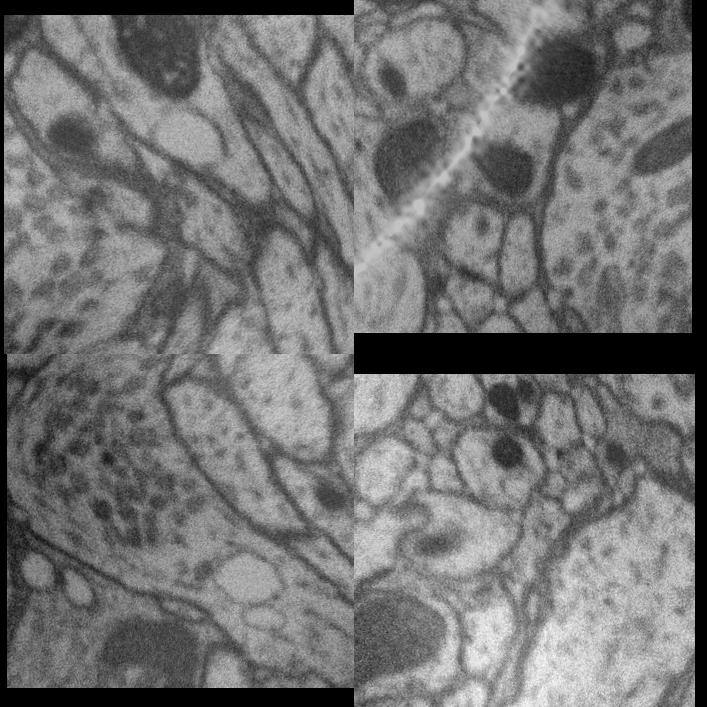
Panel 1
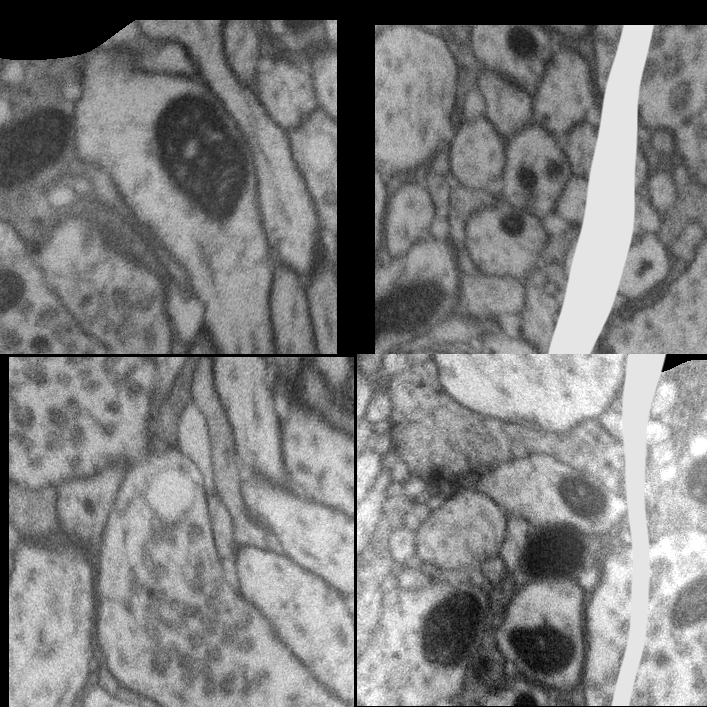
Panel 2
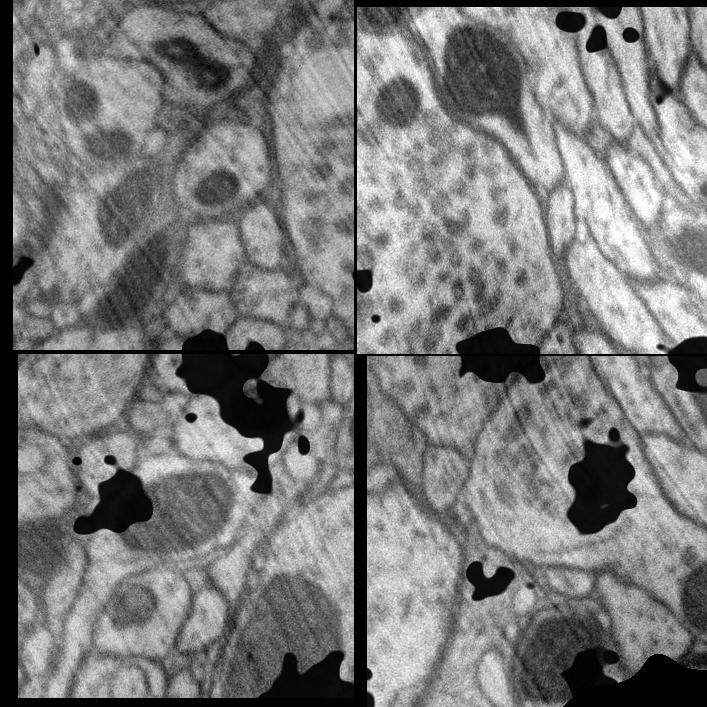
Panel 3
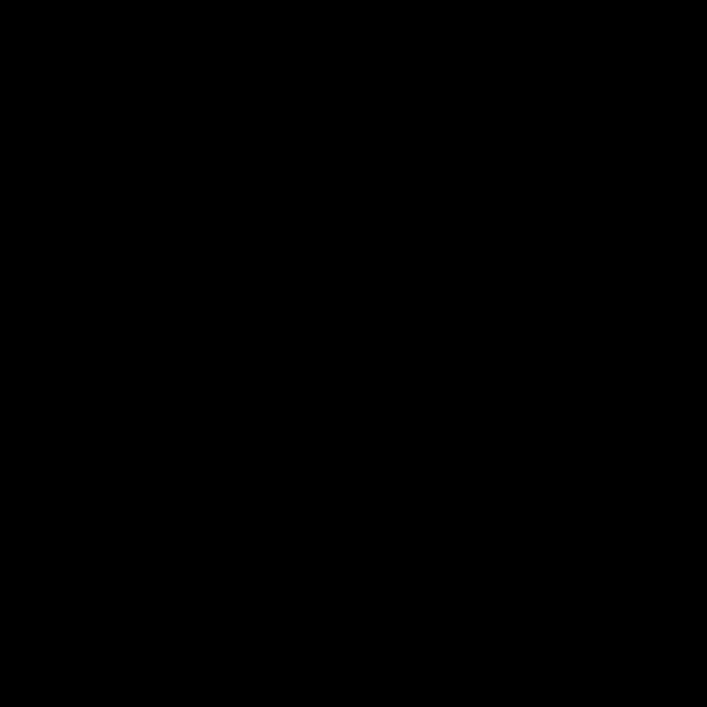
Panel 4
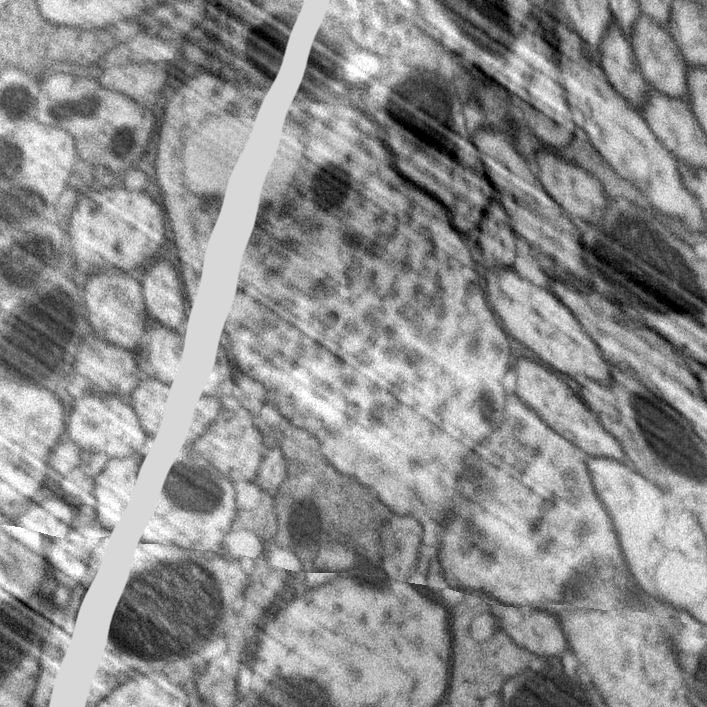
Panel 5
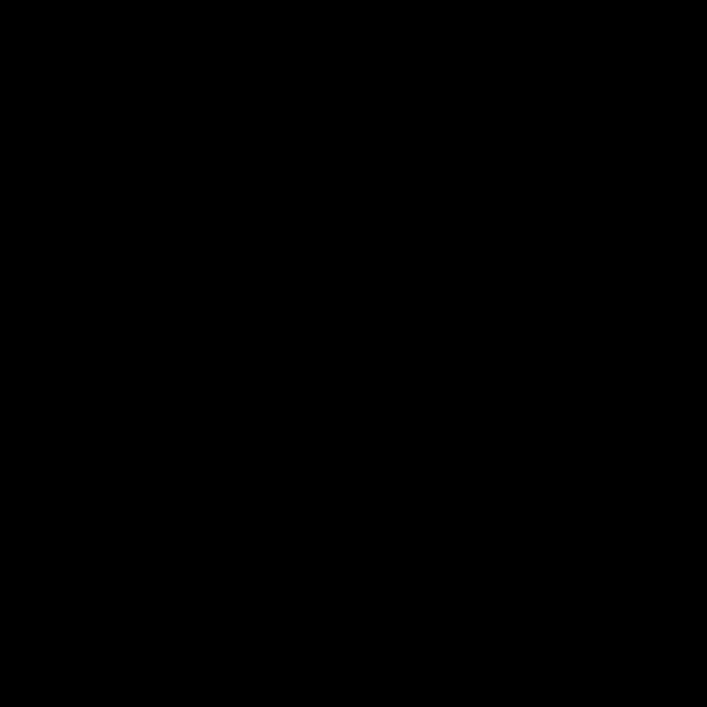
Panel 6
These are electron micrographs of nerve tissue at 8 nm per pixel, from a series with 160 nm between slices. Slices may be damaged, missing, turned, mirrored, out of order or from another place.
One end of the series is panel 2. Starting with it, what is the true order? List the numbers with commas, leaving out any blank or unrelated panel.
2, 1, 3, 5

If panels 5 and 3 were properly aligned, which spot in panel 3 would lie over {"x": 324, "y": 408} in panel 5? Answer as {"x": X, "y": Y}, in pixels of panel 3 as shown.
{"x": 375, "y": 349}

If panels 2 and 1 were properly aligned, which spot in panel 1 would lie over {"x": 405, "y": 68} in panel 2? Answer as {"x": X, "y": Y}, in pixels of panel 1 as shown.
{"x": 393, "y": 282}

